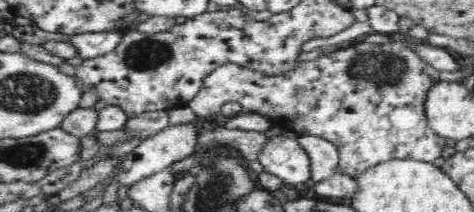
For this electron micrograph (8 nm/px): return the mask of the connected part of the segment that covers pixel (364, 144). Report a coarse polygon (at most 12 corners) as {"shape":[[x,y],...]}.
{"shape":[[361,39],[273,76],[227,63],[187,103],[324,138],[338,172],[433,163],[409,44]]}

